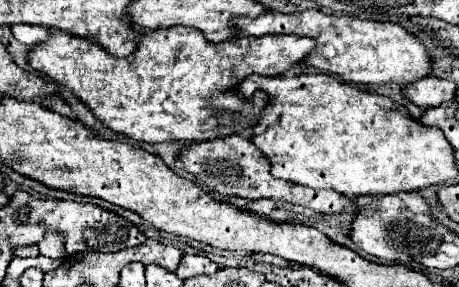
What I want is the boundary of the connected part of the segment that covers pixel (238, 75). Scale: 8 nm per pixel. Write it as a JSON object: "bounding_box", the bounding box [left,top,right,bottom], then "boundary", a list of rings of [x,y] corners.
{"bounding_box":[27,27,313,143],"boundary":[[[173,27],[145,33],[135,53],[119,59],[85,39],[53,31],[27,53],[27,61],[35,71],[69,87],[117,135],[141,143],[207,141],[243,133],[243,129],[255,125],[257,115],[267,105],[263,93],[257,93],[251,101],[233,93],[231,89],[241,79],[251,73],[279,75],[295,67],[313,49],[313,43],[313,39],[297,35],[237,37],[235,41],[209,43],[197,29]]]}

